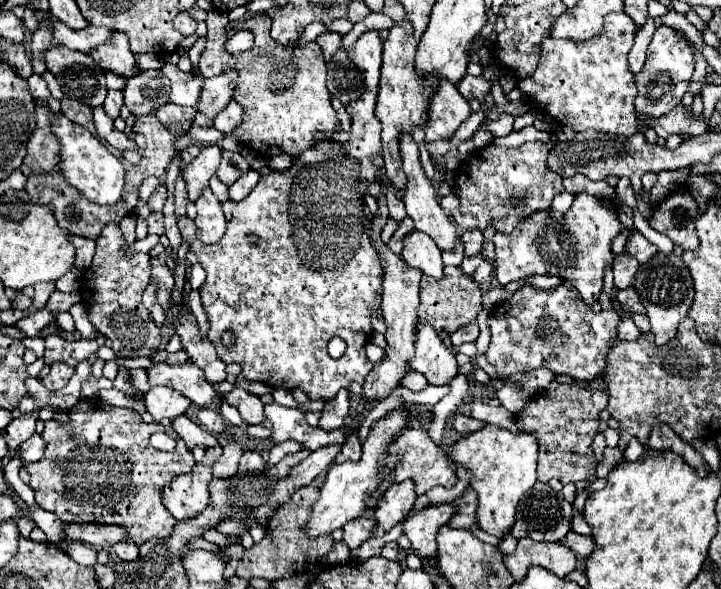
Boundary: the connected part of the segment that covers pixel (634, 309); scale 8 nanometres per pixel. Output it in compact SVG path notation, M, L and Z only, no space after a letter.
M633 287L625 291L617 291L617 301L625 313L645 313L645 307L641 305L639 295L637 291L633 291Z

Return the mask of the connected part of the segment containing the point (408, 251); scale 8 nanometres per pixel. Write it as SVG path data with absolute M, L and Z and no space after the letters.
M413 231L405 237L405 247L401 251L401 259L405 261L405 265L419 269L423 275L435 277L437 281L443 279L443 261L441 261L441 251L439 247L433 243L433 239L429 239L429 235Z

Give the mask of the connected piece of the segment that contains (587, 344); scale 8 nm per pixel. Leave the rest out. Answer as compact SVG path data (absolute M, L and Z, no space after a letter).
M561 283L555 289L541 291L531 285L519 289L509 301L501 303L489 315L489 331L491 343L487 349L487 361L495 367L499 379L507 379L517 371L531 371L539 367L547 367L553 373L563 373L573 379L591 381L605 369L605 357L617 337L617 325L621 321L621 313L617 309L603 309L595 313L579 295L579 291L571 283Z

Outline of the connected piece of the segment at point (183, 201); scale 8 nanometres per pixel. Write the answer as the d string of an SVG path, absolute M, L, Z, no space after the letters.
M179 177L175 185L175 217L185 217L185 205L187 205L187 191L185 191L185 181Z

